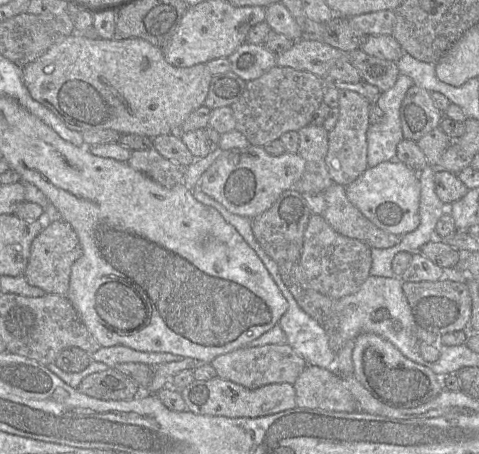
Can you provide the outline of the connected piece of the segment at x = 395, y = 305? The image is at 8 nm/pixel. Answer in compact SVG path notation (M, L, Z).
M368 276L356 293L339 298L336 301L339 325L333 333L328 334L328 343L331 350L337 354L347 341L354 340L360 334L371 333L391 342L409 360L424 366L430 364L420 354L421 342L417 337L417 324L403 292L402 284L403 281L400 277Z

